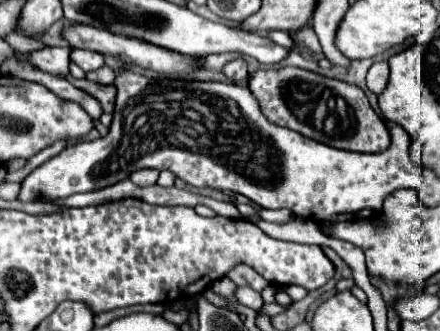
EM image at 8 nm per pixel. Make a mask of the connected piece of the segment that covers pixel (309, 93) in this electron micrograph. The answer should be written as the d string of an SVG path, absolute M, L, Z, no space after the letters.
M298 67L256 71L248 89L260 101L262 113L276 125L288 127L314 141L358 153L380 153L390 145L384 121L370 107L364 91L356 85L330 79Z

